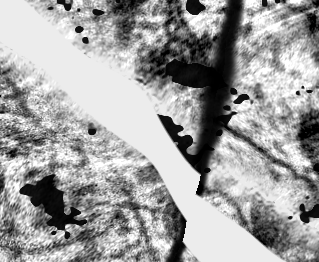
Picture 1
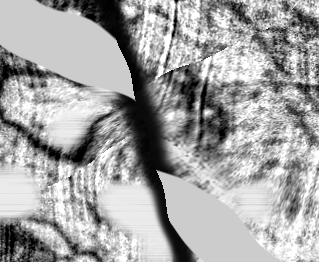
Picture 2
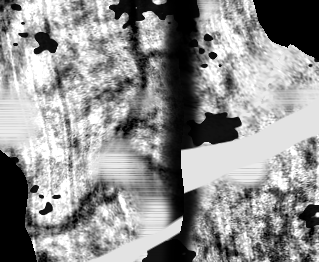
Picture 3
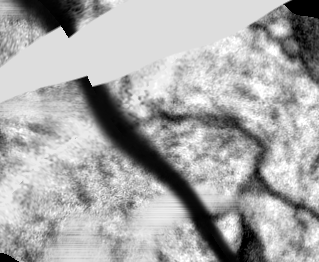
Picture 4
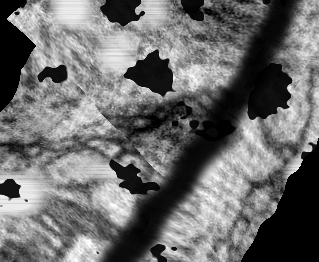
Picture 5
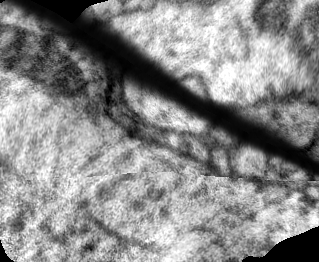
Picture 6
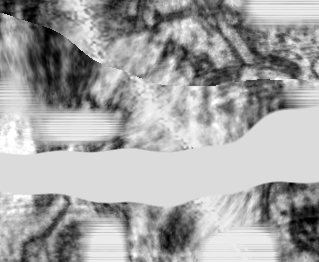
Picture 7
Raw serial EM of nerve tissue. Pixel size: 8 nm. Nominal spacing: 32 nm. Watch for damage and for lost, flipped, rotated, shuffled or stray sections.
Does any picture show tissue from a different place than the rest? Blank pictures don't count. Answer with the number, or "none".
7

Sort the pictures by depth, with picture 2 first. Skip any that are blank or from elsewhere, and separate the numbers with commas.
2, 3, 1, 5, 4, 6

